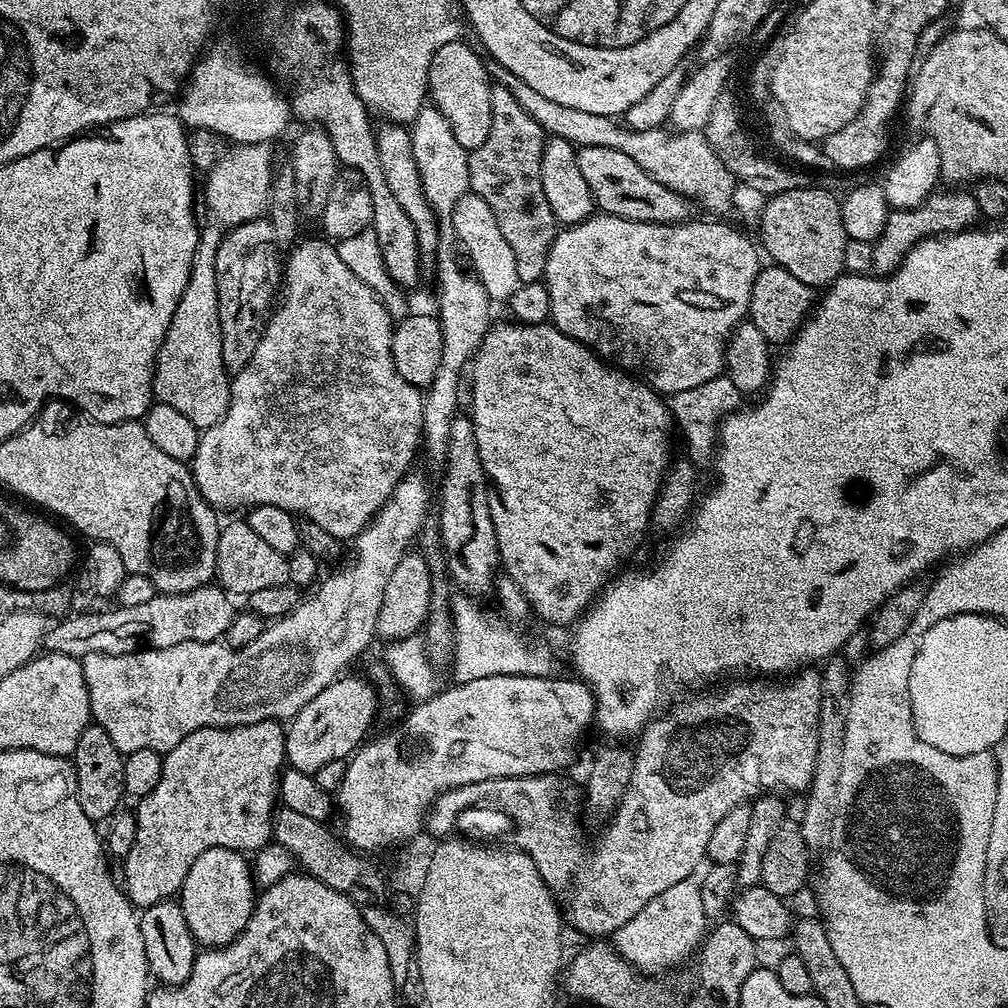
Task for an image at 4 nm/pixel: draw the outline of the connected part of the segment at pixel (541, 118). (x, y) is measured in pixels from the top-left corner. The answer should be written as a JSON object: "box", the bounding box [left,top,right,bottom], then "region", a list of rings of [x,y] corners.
{"box":[494,67,738,212],"region":[[[497,67],[494,72],[495,83],[506,86],[506,90],[522,106],[538,126],[548,136],[566,138],[566,142],[579,147],[610,146],[614,150],[622,150],[629,158],[634,158],[654,182],[662,182],[670,190],[674,190],[693,205],[705,208],[708,212],[728,212],[732,208],[732,195],[736,192],[738,181],[722,162],[722,158],[713,150],[703,131],[677,132],[667,127],[650,130],[634,130],[617,122],[611,116],[589,114],[586,110],[574,110],[574,106],[562,106],[562,102],[554,102],[543,94],[538,94],[534,86],[530,86],[522,78]]]}

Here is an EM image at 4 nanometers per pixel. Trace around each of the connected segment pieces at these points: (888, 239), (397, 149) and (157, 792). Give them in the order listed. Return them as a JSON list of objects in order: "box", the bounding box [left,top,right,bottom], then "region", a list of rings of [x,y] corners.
[{"box":[871,190,982,276],"region":[[[937,190],[929,194],[922,203],[913,208],[898,208],[889,211],[886,226],[882,226],[882,234],[871,245],[872,268],[877,276],[888,276],[899,268],[909,248],[928,240],[937,234],[947,234],[977,227],[982,213],[975,195],[968,190]]]},{"box":[375,122,442,257],"region":[[[384,122],[375,129],[375,134],[378,158],[382,161],[382,174],[386,177],[386,186],[390,186],[390,194],[394,194],[396,201],[402,205],[402,210],[406,210],[406,214],[410,216],[410,222],[414,222],[414,234],[418,238],[421,257],[435,257],[442,239],[440,220],[430,202],[426,202],[426,194],[422,190],[418,162],[414,162],[411,131],[405,125]]]},{"box":[122,720,286,910],"region":[[[275,720],[244,724],[241,728],[203,728],[194,730],[178,746],[164,756],[162,778],[150,794],[139,797],[135,805],[138,838],[130,846],[130,854],[123,857],[122,887],[128,901],[143,910],[163,900],[171,900],[179,893],[190,866],[198,854],[208,848],[229,848],[235,852],[255,854],[269,843],[272,821],[280,795],[280,773],[286,767],[284,754],[285,729]]]}]

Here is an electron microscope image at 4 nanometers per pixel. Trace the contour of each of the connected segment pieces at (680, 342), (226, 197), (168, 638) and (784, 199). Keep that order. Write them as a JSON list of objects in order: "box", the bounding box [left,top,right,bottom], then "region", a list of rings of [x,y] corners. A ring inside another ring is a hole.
[{"box":[542,214,762,394],"region":[[[593,214],[580,224],[561,227],[548,251],[542,282],[548,288],[552,311],[551,323],[557,330],[574,338],[579,344],[591,348],[597,356],[611,362],[615,367],[629,374],[639,374],[644,383],[649,384],[656,392],[671,394],[691,390],[694,386],[699,386],[702,382],[710,382],[710,378],[724,372],[724,349],[728,347],[728,339],[732,336],[732,331],[747,317],[750,290],[754,290],[754,278],[762,267],[761,253],[757,245],[753,244],[738,229],[731,228],[728,224],[711,224],[710,221],[699,220],[699,218],[685,220],[682,224],[655,224]]]},{"box":[152,143,272,430],"region":[[[271,143],[238,144],[229,147],[202,180],[202,200],[208,203],[208,225],[203,225],[200,241],[194,250],[194,262],[190,266],[190,278],[182,298],[178,298],[178,310],[164,335],[164,341],[156,355],[156,369],[152,379],[152,395],[166,406],[174,406],[186,414],[190,422],[201,430],[214,426],[226,414],[232,397],[230,373],[222,366],[222,330],[218,318],[218,246],[229,228],[236,228],[251,220],[261,219],[268,206],[272,189]]]},{"box":[43,586,237,658],"region":[[[205,586],[203,588],[195,588],[189,592],[158,594],[154,598],[150,598],[150,602],[142,602],[142,606],[130,606],[129,608],[112,606],[109,612],[77,611],[75,614],[69,614],[57,619],[49,627],[44,634],[43,647],[49,652],[83,658],[90,654],[117,656],[127,652],[139,652],[142,648],[178,646],[182,642],[219,641],[237,613],[237,609],[235,607],[232,608],[232,604],[228,600],[231,600],[229,593],[225,592],[223,588],[219,586]]]},{"box":[760,188,850,290],"region":[[[795,188],[786,190],[784,193],[778,193],[767,201],[768,205],[760,212],[760,240],[764,243],[763,251],[769,252],[771,263],[790,270],[794,278],[801,282],[806,282],[814,290],[823,289],[836,281],[845,271],[844,259],[848,256],[848,247],[850,241],[846,234],[846,226],[842,226],[842,210],[840,209],[840,200],[832,192],[827,192],[824,188]]]}]

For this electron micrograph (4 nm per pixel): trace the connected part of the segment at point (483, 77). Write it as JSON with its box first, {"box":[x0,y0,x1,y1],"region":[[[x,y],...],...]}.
{"box":[428,39,493,152],"region":[[[463,39],[446,42],[438,54],[434,54],[434,62],[430,62],[428,75],[428,96],[431,103],[450,122],[450,130],[454,130],[454,138],[467,152],[473,152],[490,134],[490,94],[493,81],[484,64],[464,45]]]}

